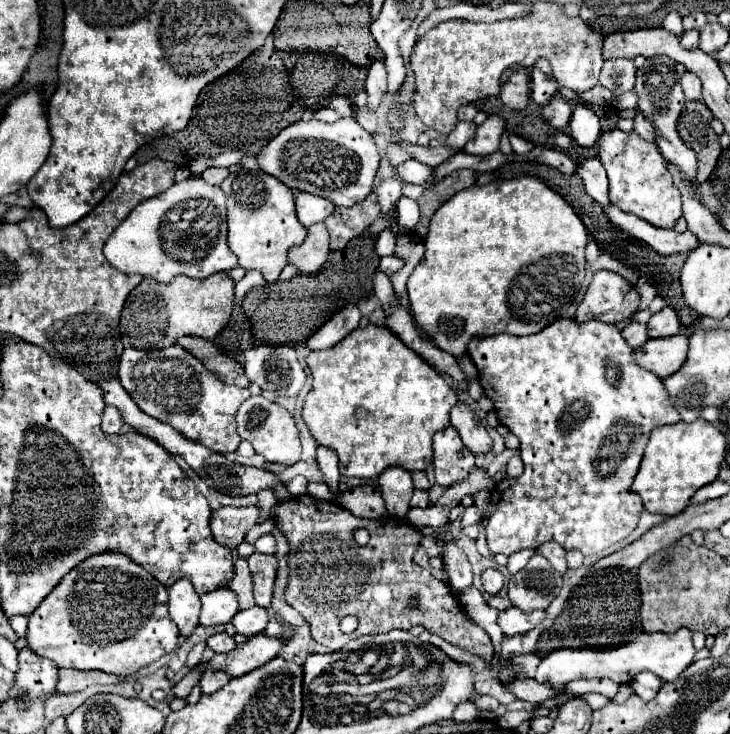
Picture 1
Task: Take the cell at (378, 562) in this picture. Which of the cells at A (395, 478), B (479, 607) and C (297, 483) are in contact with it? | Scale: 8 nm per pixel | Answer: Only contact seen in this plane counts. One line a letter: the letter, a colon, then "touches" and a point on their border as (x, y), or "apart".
A: touches (397, 518)
B: touches (476, 623)
C: touches (298, 495)

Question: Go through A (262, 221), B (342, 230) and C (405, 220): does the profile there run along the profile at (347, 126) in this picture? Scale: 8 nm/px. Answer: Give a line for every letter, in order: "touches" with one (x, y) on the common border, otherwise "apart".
A: touches (276, 178)
B: touches (355, 204)
C: apart

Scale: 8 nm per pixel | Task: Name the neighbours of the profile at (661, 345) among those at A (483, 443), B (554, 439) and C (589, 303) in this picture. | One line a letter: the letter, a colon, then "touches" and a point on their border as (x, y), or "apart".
A: apart
B: touches (645, 368)
C: apart

